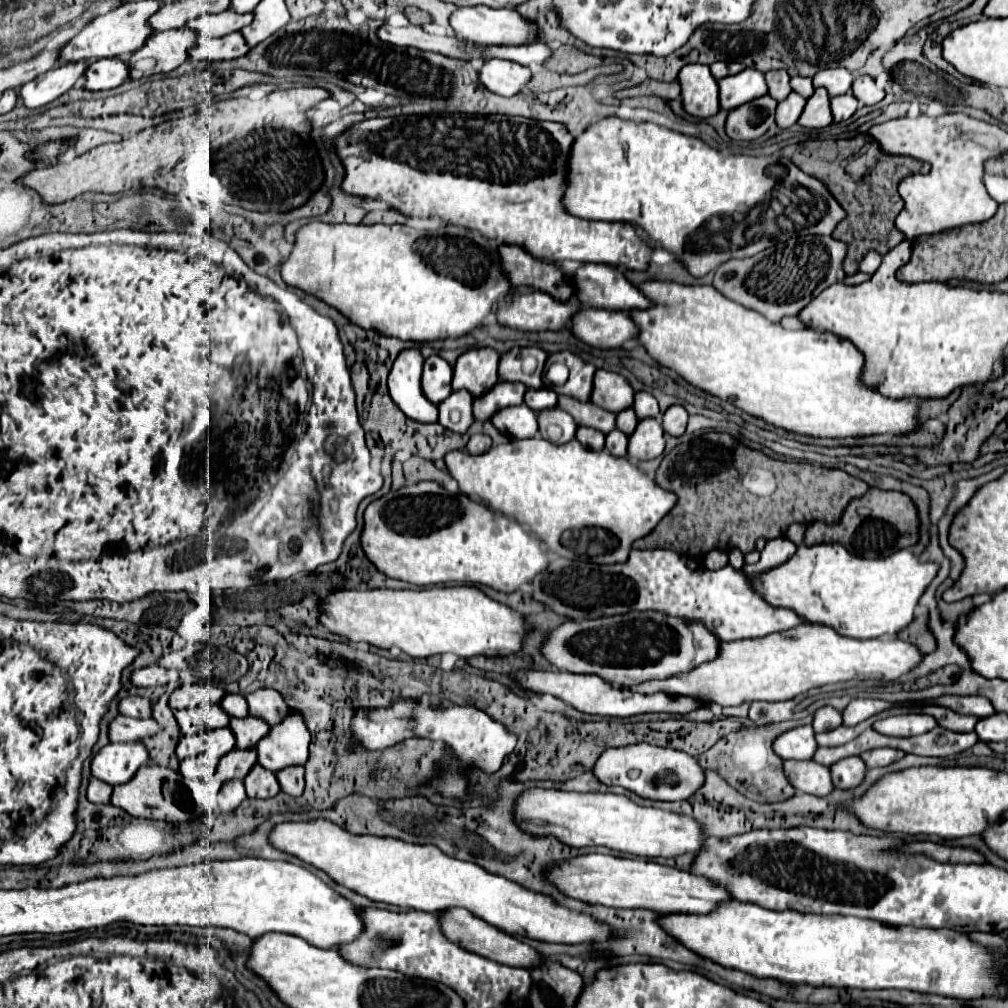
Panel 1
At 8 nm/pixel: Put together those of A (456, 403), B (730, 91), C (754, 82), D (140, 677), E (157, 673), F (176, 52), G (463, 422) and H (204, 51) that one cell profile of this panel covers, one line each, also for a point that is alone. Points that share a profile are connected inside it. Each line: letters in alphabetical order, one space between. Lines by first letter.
A G
B C
D E
F
H

